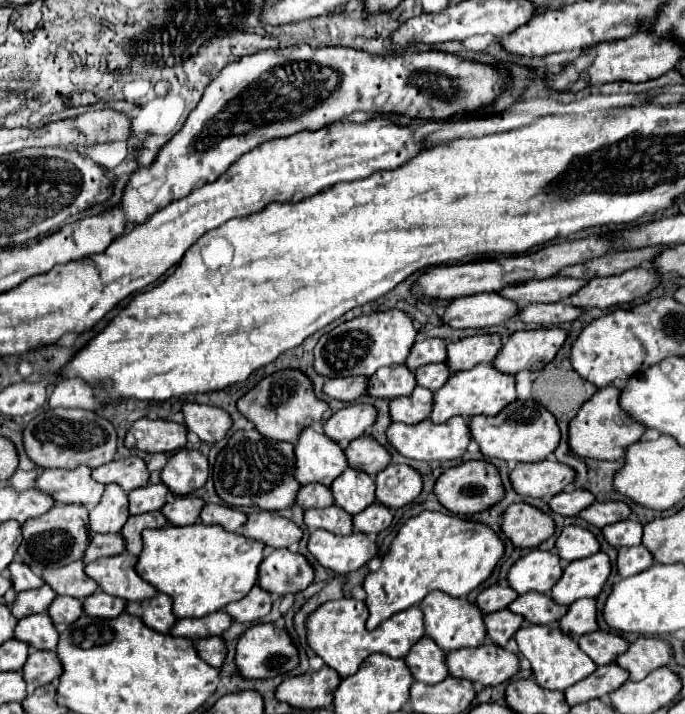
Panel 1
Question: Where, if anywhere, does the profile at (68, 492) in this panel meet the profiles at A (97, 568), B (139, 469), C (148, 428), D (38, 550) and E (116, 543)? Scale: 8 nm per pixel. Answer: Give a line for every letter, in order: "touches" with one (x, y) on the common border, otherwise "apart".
A: apart
B: touches (96, 480)
C: apart
D: touches (74, 503)
E: apart

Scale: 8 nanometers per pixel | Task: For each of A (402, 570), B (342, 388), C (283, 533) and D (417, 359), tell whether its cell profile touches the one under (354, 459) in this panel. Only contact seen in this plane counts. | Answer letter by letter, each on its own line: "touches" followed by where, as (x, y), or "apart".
A: apart
B: apart
C: apart
D: apart

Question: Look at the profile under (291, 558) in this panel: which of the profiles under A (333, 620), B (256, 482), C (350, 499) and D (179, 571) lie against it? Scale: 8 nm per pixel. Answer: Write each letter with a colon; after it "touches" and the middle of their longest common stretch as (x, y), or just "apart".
A: apart
B: apart
C: apart
D: touches (258, 570)

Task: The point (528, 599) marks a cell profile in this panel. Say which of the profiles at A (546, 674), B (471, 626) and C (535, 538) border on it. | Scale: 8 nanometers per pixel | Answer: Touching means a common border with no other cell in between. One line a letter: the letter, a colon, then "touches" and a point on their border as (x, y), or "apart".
A: touches (540, 624)
B: apart
C: apart

